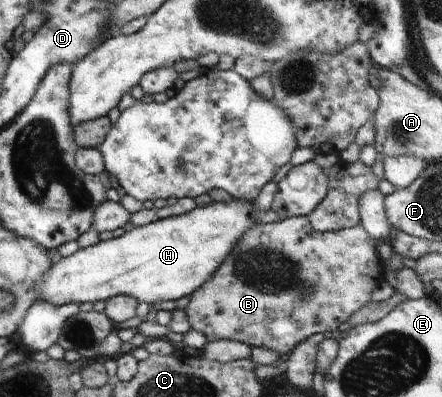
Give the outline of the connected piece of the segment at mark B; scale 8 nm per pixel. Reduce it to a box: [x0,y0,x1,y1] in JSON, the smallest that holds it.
[182,216,383,358]

